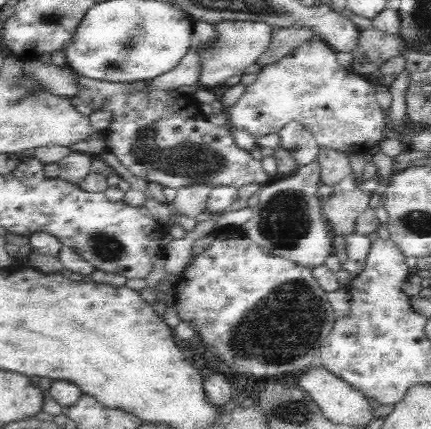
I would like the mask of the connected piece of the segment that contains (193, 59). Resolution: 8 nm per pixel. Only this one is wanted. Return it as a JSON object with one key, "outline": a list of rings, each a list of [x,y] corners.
{"outline":[[[191,47],[189,52],[179,61],[179,64],[163,73],[161,76],[145,80],[149,83],[149,89],[177,89],[181,86],[195,86],[201,78],[201,53],[197,47]]]}

